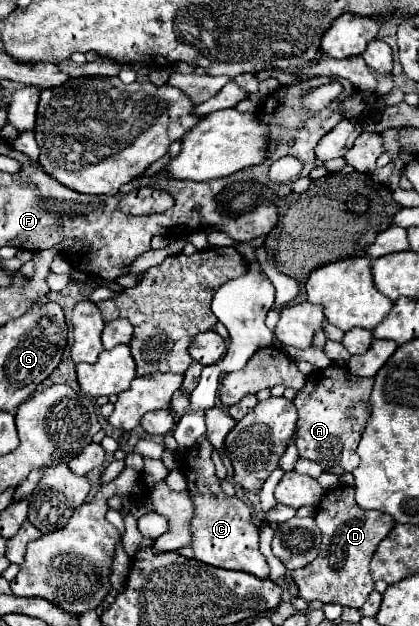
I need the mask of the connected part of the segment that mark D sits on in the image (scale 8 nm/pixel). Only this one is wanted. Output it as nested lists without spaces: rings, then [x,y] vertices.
[[[338,486],[322,496],[314,520],[322,532],[322,544],[320,554],[312,564],[292,572],[292,578],[300,588],[300,596],[306,602],[320,600],[350,608],[362,608],[368,594],[374,590],[374,580],[370,578],[368,564],[374,556],[376,546],[392,530],[394,518],[378,510],[362,510],[354,500],[354,488]]]

